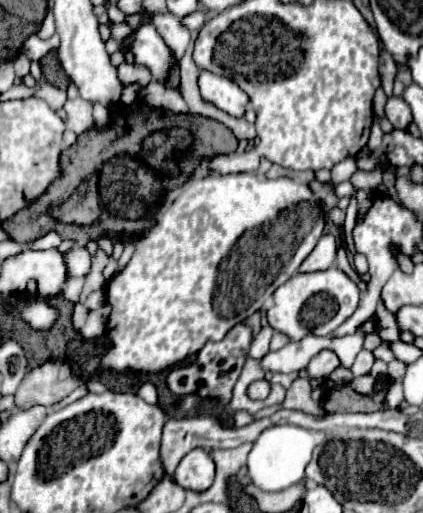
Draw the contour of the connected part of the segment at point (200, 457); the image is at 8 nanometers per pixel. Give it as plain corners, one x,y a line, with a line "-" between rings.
202,449
186,453
174,471
174,481
184,489
208,489
214,481
214,461
210,453

